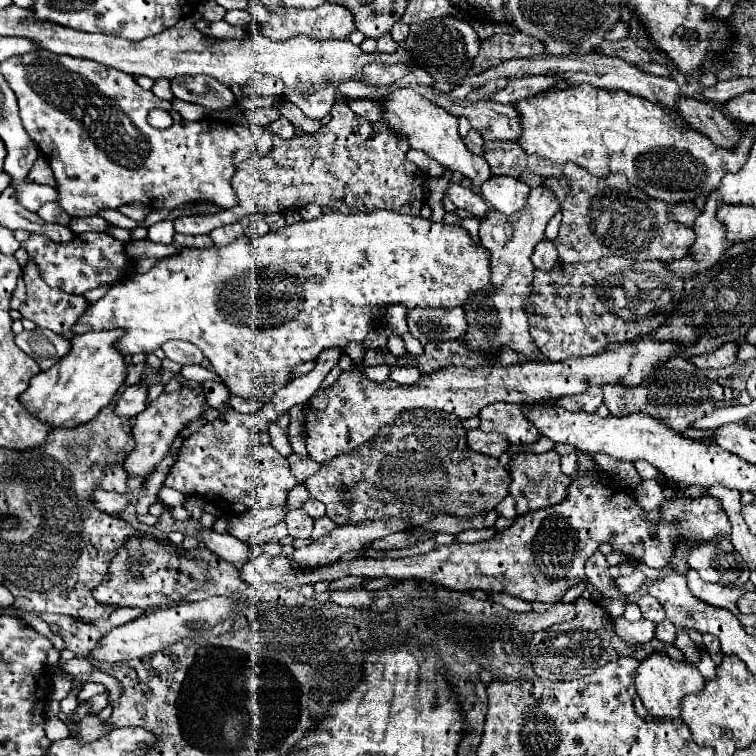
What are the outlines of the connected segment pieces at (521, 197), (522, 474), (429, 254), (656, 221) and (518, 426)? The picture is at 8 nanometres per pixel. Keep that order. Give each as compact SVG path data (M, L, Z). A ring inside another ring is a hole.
M492 176L480 186L480 196L506 216L526 206L528 192L530 188L520 178L512 176Z
M554 450L544 452L544 454L526 454L526 452L514 454L510 458L508 472L512 478L510 496L516 500L518 516L532 512L532 510L538 510L538 508L558 504L566 498L566 486L570 484L570 478L560 470L560 456Z
M372 210L372 212L358 212L358 214L328 212L328 214L322 214L316 220L310 220L310 222L302 220L302 222L296 222L292 226L284 226L278 232L268 232L266 236L260 236L260 238L250 238L250 236L244 234L244 236L240 236L238 240L234 240L228 246L212 246L208 250L182 248L182 254L162 258L150 272L128 276L128 278L124 278L124 282L112 286L112 290L104 298L90 304L90 310L86 310L84 318L80 318L74 324L72 332L82 334L82 332L90 332L90 330L124 328L126 336L122 336L120 342L116 342L116 348L122 354L140 354L140 352L150 354L168 340L174 340L174 338L188 340L188 342L196 344L204 352L204 356L212 362L216 374L222 378L224 386L230 390L232 396L240 396L240 398L246 398L246 400L258 398L258 402L268 402L268 398L272 398L272 394L276 390L288 386L288 382L292 380L294 368L298 364L314 362L318 358L318 354L322 350L326 350L326 348L344 350L350 342L364 342L372 328L382 326L382 316L384 316L384 310L388 306L402 304L406 310L414 310L414 308L444 308L444 310L450 310L454 306L462 306L464 302L472 300L474 296L484 296L484 294L494 292L496 288L492 286L490 276L492 276L492 268L490 268L488 250L480 242L474 242L470 238L470 234L460 226L452 226L452 224L446 224L446 222L432 222L430 218L408 216L408 214L398 214L398 212L390 212L390 210Z
M576 170L576 174L568 176L570 194L562 202L562 226L554 240L562 262L588 262L602 256L622 256L628 260L656 258L664 262L688 254L694 230L682 222L674 222L670 204L648 198L620 174L596 178L586 170Z
M492 404L486 406L478 418L482 432L498 432L516 446L528 446L542 438L540 430L524 418L524 404Z

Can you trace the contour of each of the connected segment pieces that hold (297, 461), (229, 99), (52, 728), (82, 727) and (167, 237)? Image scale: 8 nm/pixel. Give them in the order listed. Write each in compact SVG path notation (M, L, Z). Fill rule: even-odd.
M292 454L292 456L288 458L288 462L290 462L290 468L292 468L294 478L296 478L300 484L302 484L306 478L310 478L310 474L316 474L316 470L320 468L320 464L314 462L314 460L308 458L308 456L296 456L296 454Z
M180 76L172 80L172 92L180 100L202 104L210 110L234 106L234 94L228 86L210 76Z
M52 716L52 718L46 718L46 724L44 724L44 730L46 730L46 736L50 742L56 742L56 740L62 740L66 738L70 732L68 728L62 724L62 720L58 716Z
M78 706L78 718L78 738L82 742L94 742L96 738L102 738L112 730L108 720L102 720L100 714L92 714L84 706Z
M162 220L162 222L156 222L148 228L148 240L152 242L160 242L160 244L170 244L172 242L172 236L174 236L174 226L170 220Z

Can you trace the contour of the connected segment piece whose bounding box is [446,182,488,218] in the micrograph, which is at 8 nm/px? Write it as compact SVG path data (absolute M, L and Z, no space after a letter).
M450 182L448 190L446 190L446 196L452 200L452 204L456 208L462 208L462 210L468 210L472 212L476 218L484 218L488 214L488 206L486 202L470 188L462 186L460 182Z

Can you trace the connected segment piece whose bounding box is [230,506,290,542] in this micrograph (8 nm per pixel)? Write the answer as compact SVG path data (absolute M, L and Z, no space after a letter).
M280 506L280 508L264 508L264 510L258 510L258 512L248 512L248 514L234 516L230 520L230 534L236 536L242 542L248 542L248 538L252 534L260 532L262 528L284 522L288 512L290 512L288 506Z

